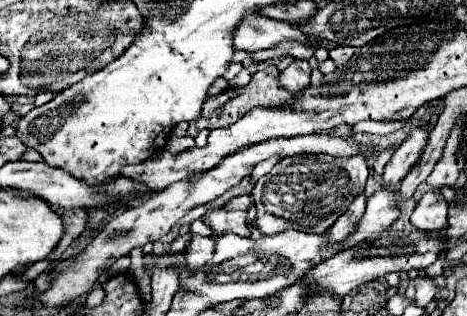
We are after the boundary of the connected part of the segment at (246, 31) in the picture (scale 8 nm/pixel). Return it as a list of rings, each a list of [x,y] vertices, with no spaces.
[[[247,17],[235,31],[235,47],[243,51],[261,51],[279,45],[285,39],[301,41],[309,47],[317,47],[321,41],[313,35],[303,35],[303,31],[285,21],[275,21],[269,17]]]

